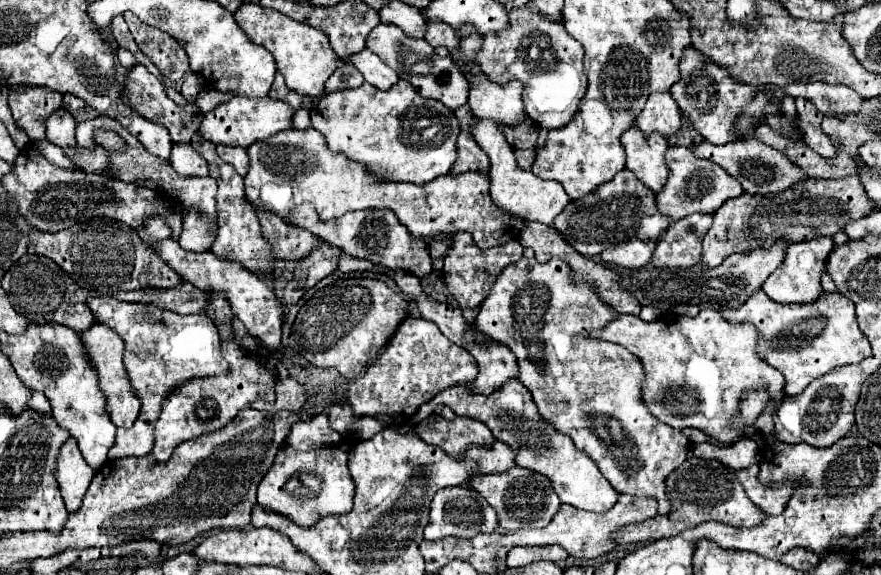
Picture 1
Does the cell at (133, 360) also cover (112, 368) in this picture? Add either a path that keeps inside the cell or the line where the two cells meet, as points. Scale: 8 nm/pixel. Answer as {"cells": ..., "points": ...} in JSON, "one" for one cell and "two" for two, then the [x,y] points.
{"cells":"two","points":[[108,328],[117,332],[124,341],[124,368],[128,373],[131,389],[136,398],[140,400]]}

